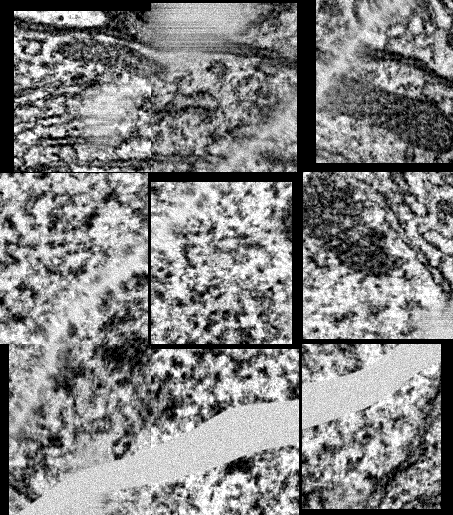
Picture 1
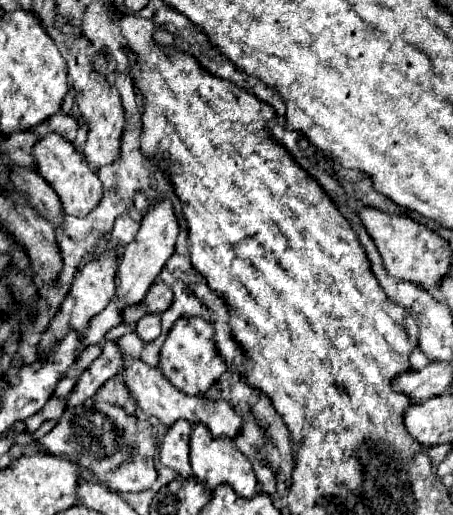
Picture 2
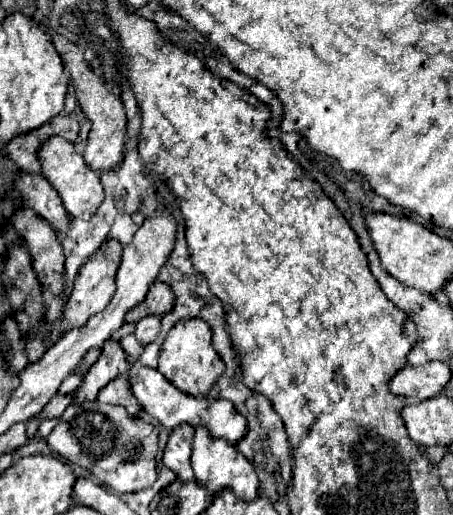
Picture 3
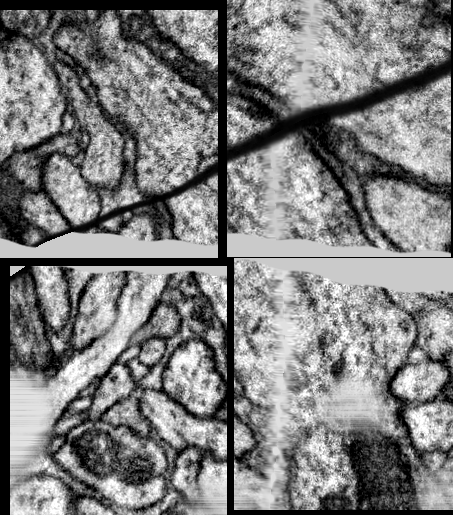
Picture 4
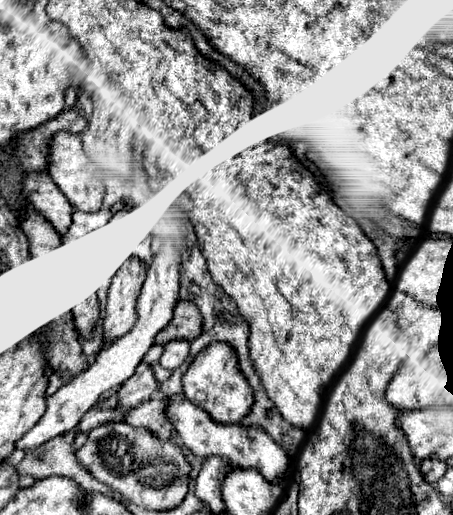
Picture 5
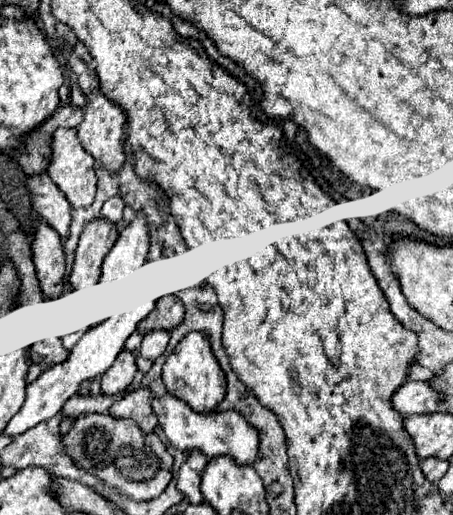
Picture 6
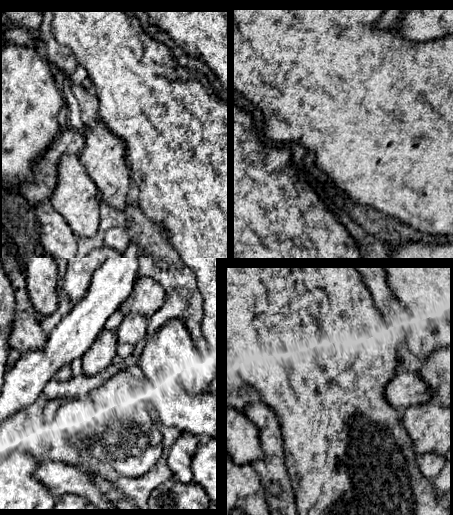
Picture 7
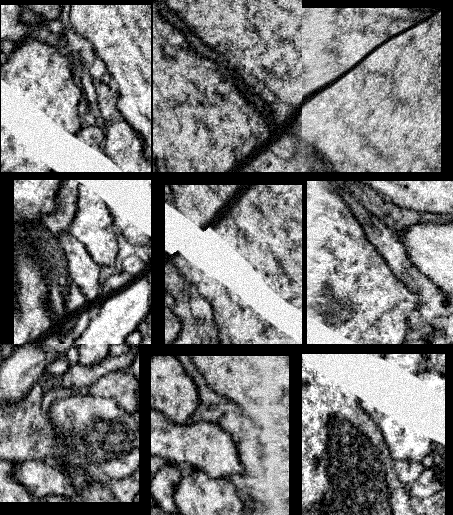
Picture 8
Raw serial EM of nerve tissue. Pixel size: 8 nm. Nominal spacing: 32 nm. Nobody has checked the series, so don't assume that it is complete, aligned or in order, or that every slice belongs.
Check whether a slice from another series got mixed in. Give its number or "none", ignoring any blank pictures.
1

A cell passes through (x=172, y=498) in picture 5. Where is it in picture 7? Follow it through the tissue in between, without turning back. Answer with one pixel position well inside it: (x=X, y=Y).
(x=117, y=433)

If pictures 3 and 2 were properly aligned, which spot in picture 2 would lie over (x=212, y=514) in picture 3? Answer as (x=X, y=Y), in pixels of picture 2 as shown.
(x=212, y=514)

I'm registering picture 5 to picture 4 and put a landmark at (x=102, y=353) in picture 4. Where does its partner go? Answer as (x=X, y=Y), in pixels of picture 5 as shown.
(x=126, y=353)

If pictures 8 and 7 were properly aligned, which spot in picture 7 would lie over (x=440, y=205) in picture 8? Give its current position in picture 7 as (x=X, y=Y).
(x=440, y=223)

